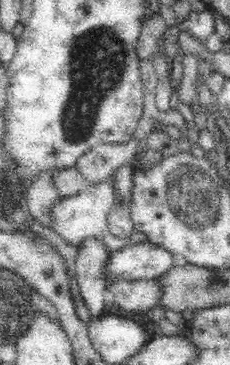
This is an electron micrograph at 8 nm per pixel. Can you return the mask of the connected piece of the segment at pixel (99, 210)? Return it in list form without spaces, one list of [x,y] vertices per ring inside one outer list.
[[[100,182],[99,184],[88,184],[83,191],[77,193],[77,195],[71,197],[57,197],[55,201],[51,201],[51,205],[48,208],[48,215],[50,216],[48,227],[50,227],[57,235],[61,235],[67,243],[77,246],[79,241],[83,239],[85,235],[99,235],[101,231],[106,233],[104,235],[104,241],[109,246],[110,251],[122,248],[128,244],[127,241],[117,239],[108,230],[106,224],[106,216],[113,205],[113,194],[111,194],[111,184],[107,182]]]

